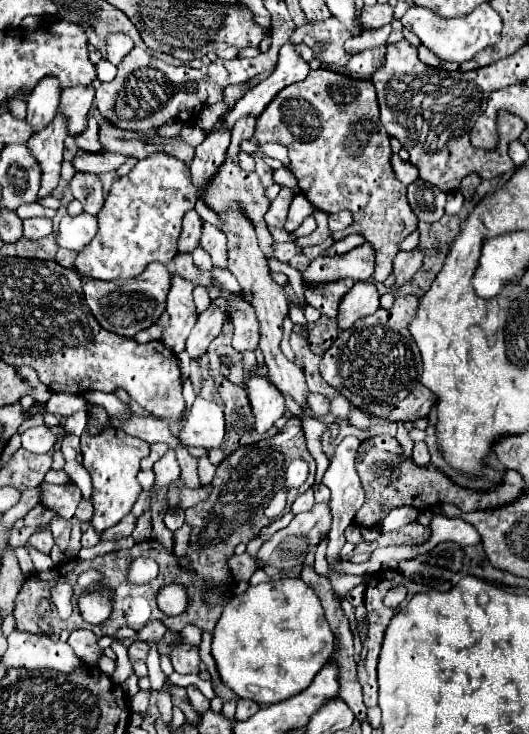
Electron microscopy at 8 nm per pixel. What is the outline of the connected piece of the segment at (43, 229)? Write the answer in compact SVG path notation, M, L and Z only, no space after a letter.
M29 218L29 220L23 220L23 238L25 240L41 240L45 236L49 236L53 230L51 230L51 220L49 218Z

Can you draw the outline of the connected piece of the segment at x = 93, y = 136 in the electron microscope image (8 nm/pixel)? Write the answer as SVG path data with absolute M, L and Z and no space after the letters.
M89 116L87 132L81 134L81 136L77 136L75 142L77 142L79 150L83 150L83 152L93 152L93 154L97 154L97 152L103 152L103 150L105 150L103 144L99 142L99 126L97 126L97 122L95 122L93 116Z

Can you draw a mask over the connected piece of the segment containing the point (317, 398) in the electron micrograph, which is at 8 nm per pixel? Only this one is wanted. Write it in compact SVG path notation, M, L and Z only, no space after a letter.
M309 392L307 394L307 408L315 414L315 416L325 416L329 412L329 404L327 404L327 398L321 396L321 394L313 394Z

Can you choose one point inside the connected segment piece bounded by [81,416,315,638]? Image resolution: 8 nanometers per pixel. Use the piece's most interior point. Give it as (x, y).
(244, 482)

